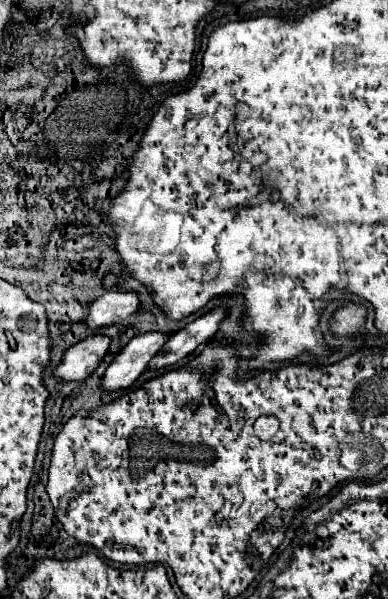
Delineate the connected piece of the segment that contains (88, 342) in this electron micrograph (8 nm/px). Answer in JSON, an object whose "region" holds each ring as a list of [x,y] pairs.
{"region":[[[92,334],[66,350],[62,364],[54,370],[54,376],[62,380],[84,380],[90,376],[108,354],[110,338],[106,334]]]}

